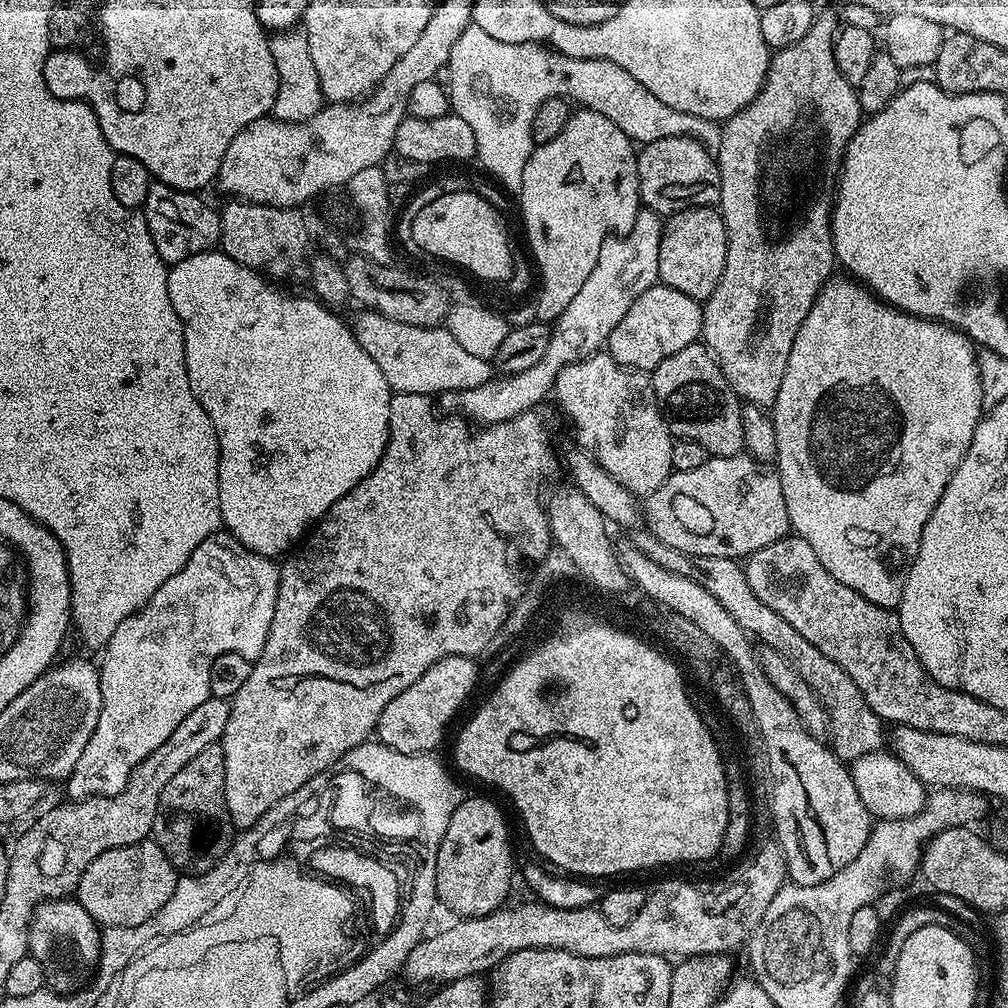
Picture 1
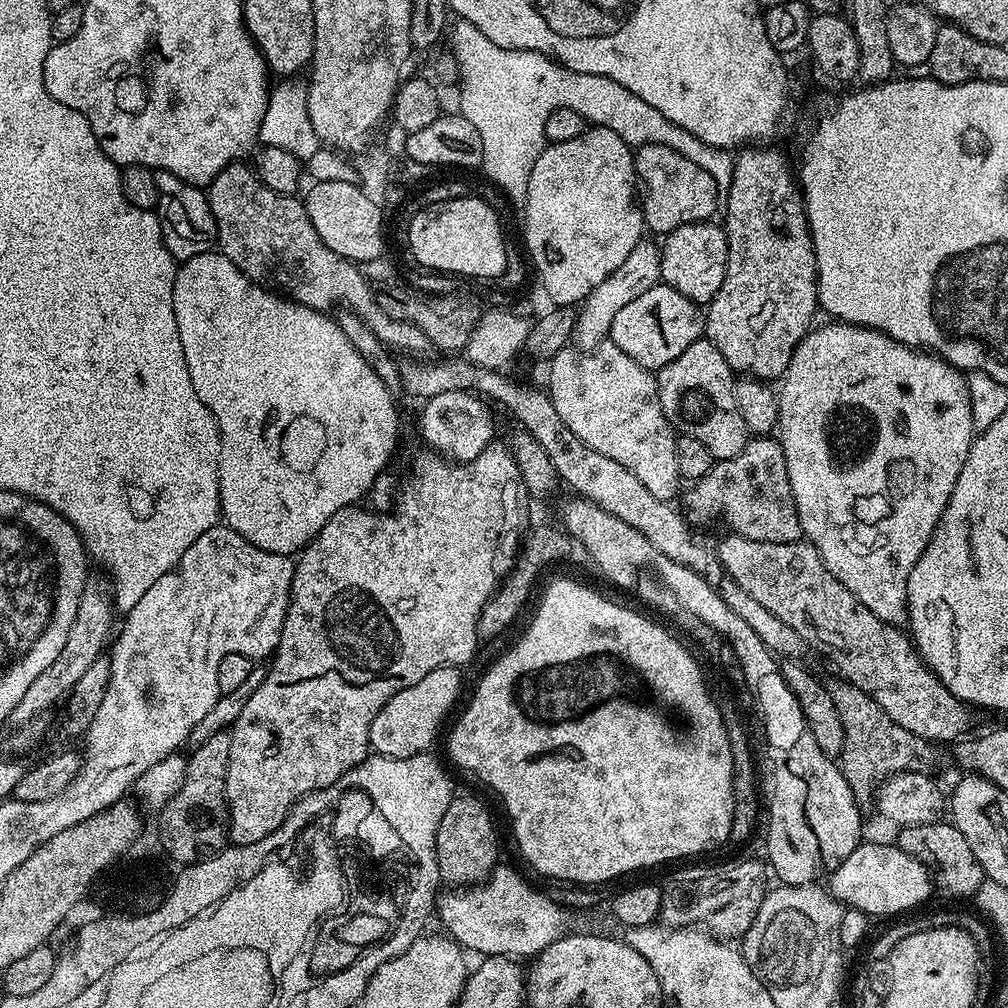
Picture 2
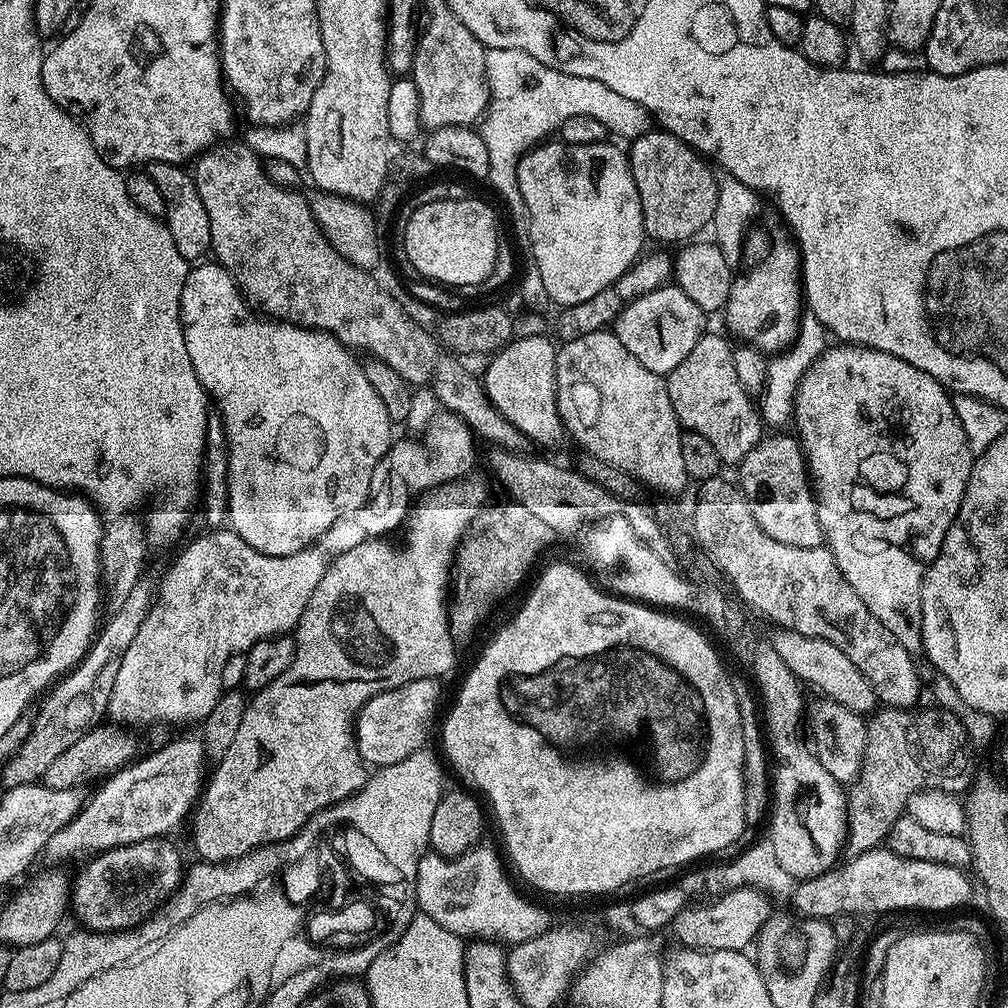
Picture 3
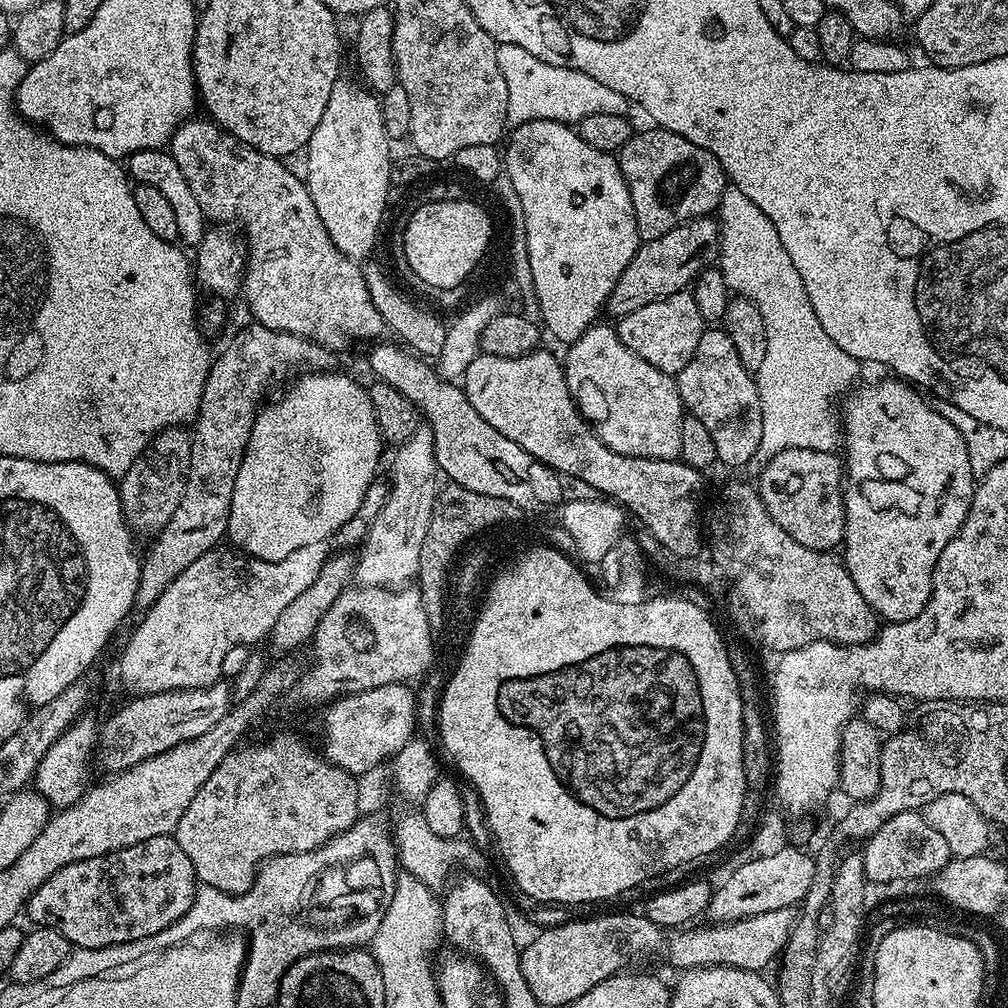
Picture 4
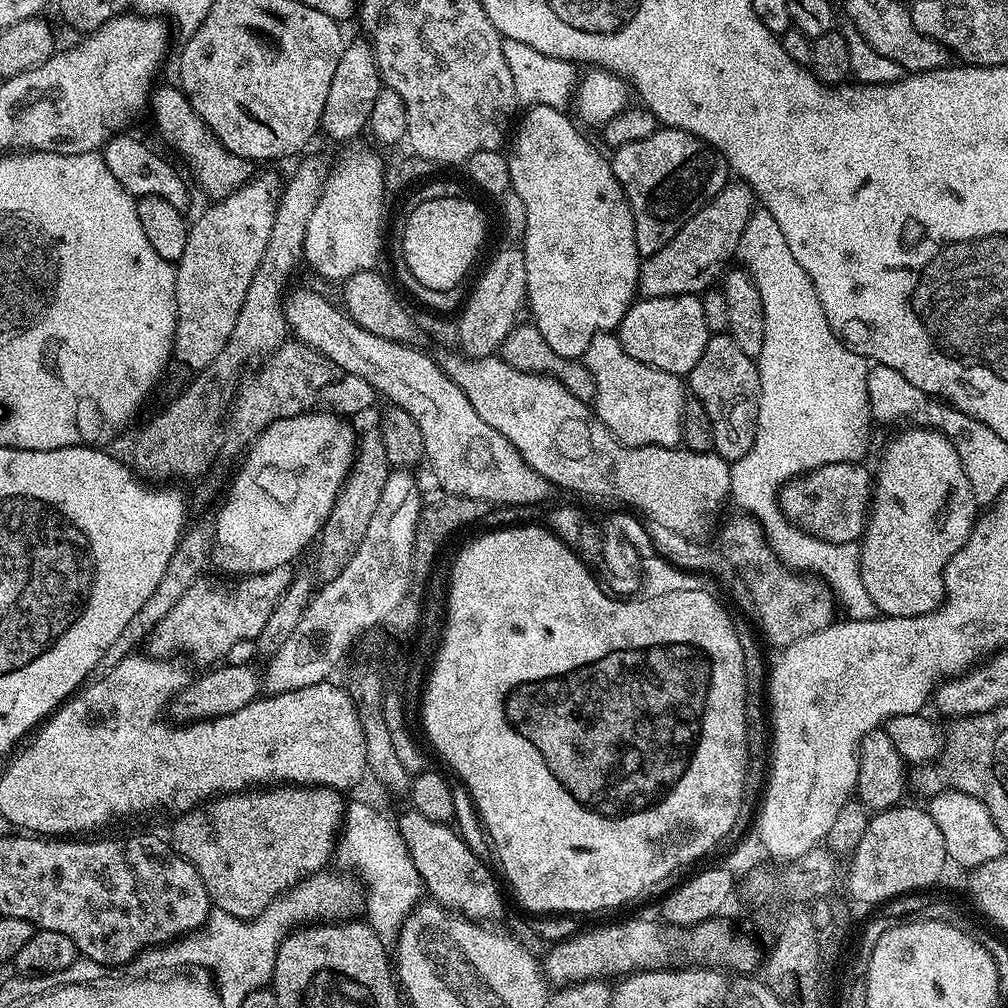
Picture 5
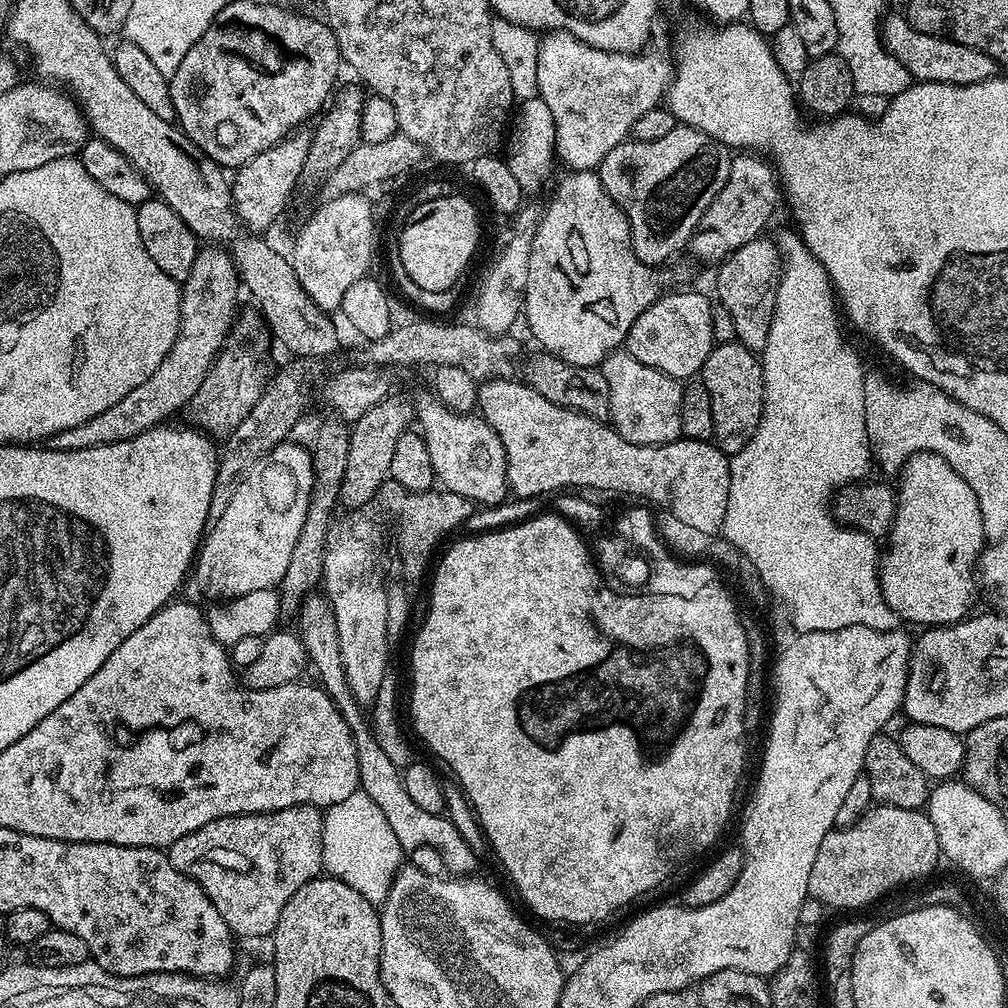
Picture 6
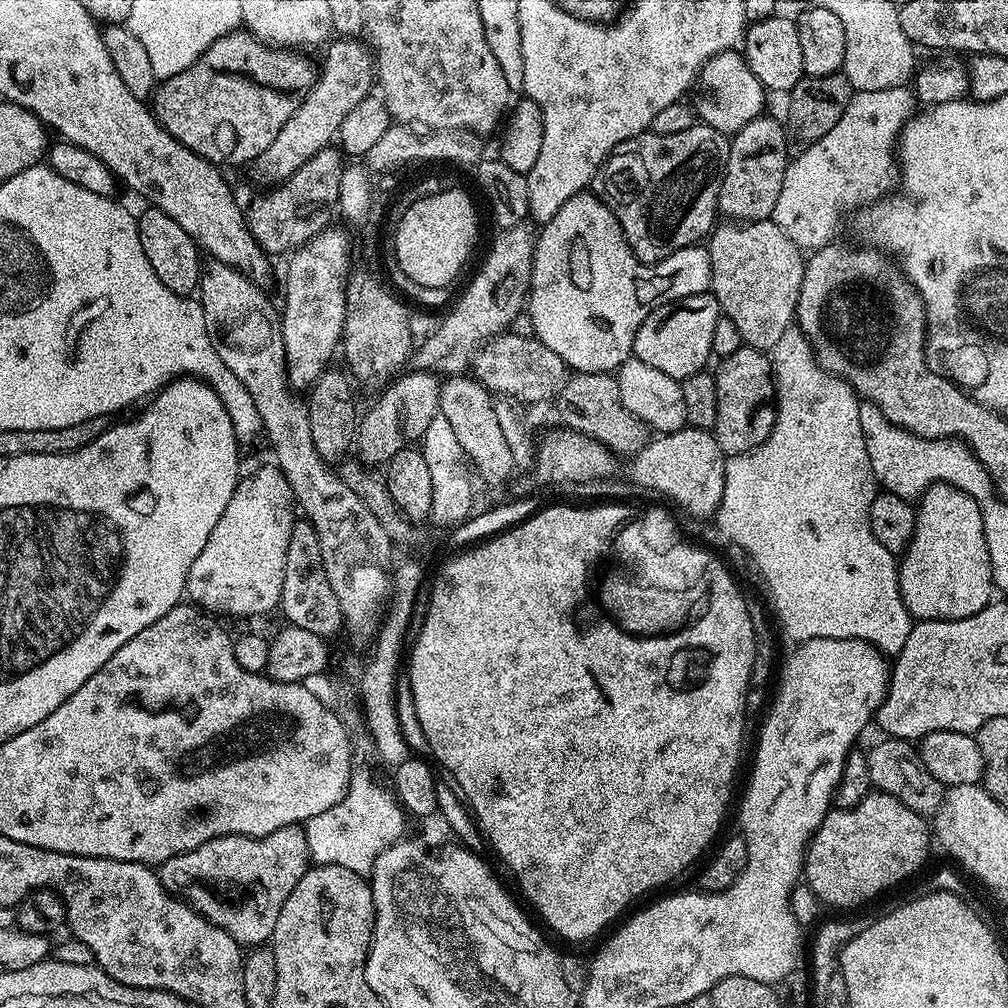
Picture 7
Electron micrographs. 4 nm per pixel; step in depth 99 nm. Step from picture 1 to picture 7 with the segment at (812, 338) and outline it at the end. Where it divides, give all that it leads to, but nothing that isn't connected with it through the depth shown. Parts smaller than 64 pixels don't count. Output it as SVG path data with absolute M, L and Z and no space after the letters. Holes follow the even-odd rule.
M931 484L924 495L919 497L914 538L904 549L898 567L902 602L906 602L906 610L912 615L913 621L965 620L993 603L992 563L986 550L980 503L953 484Z

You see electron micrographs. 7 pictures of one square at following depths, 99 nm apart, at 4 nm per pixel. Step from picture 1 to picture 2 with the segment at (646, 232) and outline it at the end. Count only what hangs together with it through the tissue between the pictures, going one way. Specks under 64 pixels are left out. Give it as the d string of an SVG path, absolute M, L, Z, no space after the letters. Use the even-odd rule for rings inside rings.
M642 242L634 246L634 250L630 252L630 258L626 258L626 262L622 262L622 266L618 266L618 270L614 270L614 274L610 274L606 282L602 282L602 286L594 289L579 305L573 341L581 351L592 349L609 337L609 328L618 310L622 310L622 306L634 302L634 298L646 294L646 290L661 283L660 248L648 243ZM447 391L427 397L420 416L420 434L423 440L445 459L455 463L468 463L489 447L494 436L489 405L471 392Z

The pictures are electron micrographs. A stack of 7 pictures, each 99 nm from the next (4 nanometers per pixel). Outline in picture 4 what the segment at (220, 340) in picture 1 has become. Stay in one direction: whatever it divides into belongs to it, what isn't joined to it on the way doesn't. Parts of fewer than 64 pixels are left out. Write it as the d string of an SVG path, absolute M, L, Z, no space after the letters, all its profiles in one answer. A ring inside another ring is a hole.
M312 370L304 376L281 400L273 404L265 403L257 411L256 421L250 434L250 442L246 446L246 454L242 458L242 466L238 466L238 482L234 482L234 498L230 506L230 522L227 539L239 551L252 556L255 560L281 560L286 554L294 554L294 550L302 550L302 546L311 546L314 542L322 542L335 537L344 523L355 517L356 511L363 505L367 488L377 479L376 467L380 464L380 444L382 437L376 415L372 409L372 399L367 391L359 388L348 376L337 370Z

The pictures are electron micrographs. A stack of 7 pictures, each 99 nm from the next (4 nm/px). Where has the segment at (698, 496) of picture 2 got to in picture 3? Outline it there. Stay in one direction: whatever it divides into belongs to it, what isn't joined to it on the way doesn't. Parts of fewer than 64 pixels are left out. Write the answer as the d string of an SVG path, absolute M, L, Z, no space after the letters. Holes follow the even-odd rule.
M765 435L756 443L754 450L750 450L750 454L746 454L746 458L740 461L738 471L741 476L741 480L738 480L740 491L748 497L748 505L758 526L762 526L762 530L770 534L774 542L786 542L786 546L802 546L803 548L818 548L824 544L808 465L804 458L804 451L800 449L800 441L795 435Z

